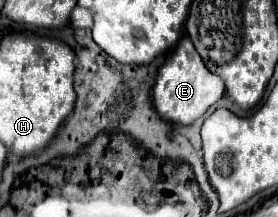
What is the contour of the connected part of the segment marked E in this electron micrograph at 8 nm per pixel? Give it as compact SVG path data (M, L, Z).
M185 36L179 40L171 58L157 72L157 80L153 86L153 104L161 118L175 124L193 124L223 94L225 94L225 84L221 82L221 78L217 78L207 70L193 42Z

